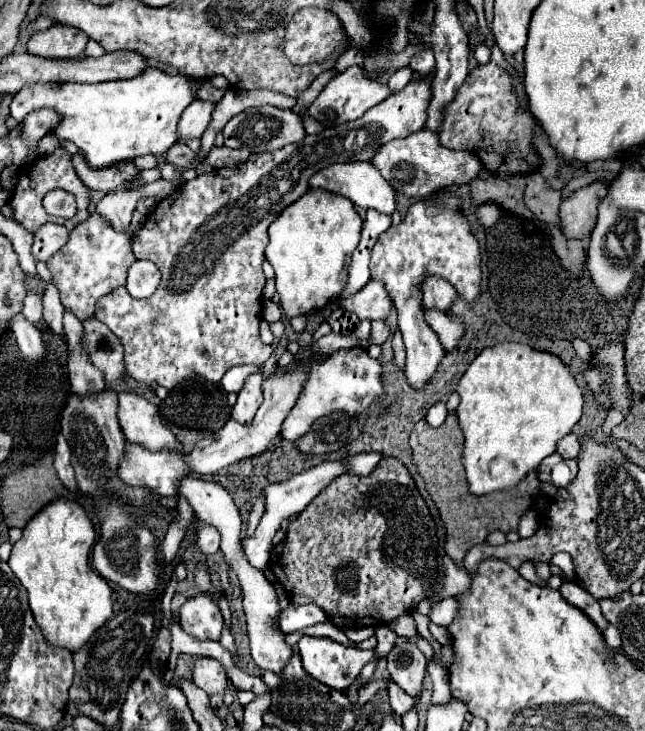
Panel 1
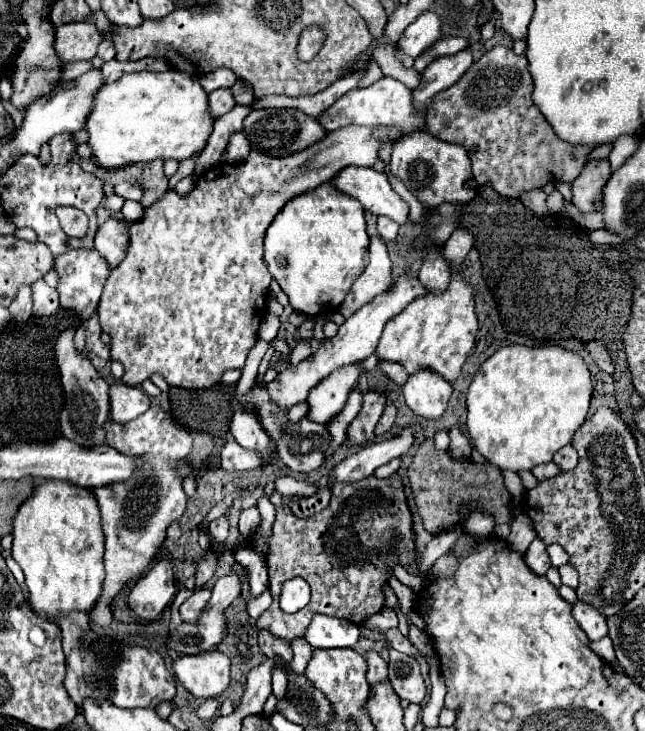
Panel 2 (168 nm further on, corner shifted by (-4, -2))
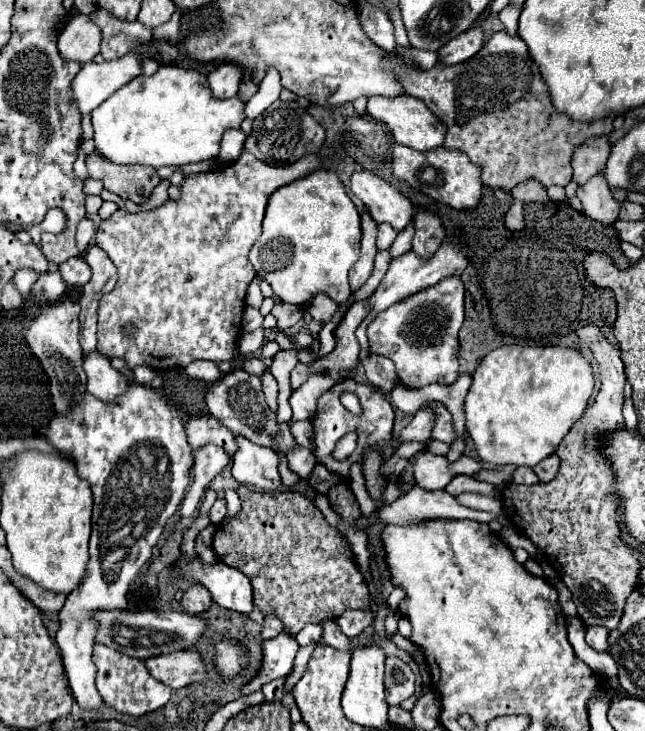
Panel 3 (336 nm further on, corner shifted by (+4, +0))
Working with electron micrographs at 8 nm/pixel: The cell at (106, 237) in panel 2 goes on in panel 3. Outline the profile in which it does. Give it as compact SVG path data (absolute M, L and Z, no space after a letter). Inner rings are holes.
M95 243L89 245L85 259L93 271L93 277L83 287L83 297L79 299L79 305L81 305L79 321L81 321L83 353L91 353L97 349L97 335L95 335L95 331L97 331L97 305L99 305L99 299L115 287L117 271L115 271L115 265L111 263L111 259L107 259L107 253L101 247L95 247Z

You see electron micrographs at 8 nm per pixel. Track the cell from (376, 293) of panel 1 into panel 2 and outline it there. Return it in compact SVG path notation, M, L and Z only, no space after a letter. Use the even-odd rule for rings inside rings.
M373 237L369 245L369 263L353 283L343 305L339 307L341 315L351 317L357 309L367 305L371 297L383 293L391 285L393 285L393 277L391 277L391 259L387 255L387 245L381 237Z

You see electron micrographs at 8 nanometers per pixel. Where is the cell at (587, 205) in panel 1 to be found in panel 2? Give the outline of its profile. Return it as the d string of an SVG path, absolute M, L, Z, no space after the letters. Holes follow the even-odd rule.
M591 159L579 173L579 177L571 183L573 189L573 205L579 207L583 213L595 211L593 199L603 193L603 187L611 175L611 167L607 159Z

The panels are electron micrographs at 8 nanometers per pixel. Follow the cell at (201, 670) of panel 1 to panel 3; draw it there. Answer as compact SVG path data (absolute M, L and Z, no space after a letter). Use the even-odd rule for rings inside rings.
M195 649L147 659L147 669L155 679L163 681L171 689L183 689L207 679L207 665Z

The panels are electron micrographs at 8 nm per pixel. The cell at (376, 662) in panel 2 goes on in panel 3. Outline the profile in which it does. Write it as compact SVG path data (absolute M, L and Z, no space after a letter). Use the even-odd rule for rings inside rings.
M325 621L323 623L323 643L335 647L335 649L341 649L341 651L351 651L353 645L351 645L351 639L347 635L343 635L337 627L335 621Z

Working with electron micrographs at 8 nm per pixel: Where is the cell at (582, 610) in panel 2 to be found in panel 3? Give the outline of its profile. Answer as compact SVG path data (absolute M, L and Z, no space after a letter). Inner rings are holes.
M587 627L587 635L585 635L585 641L599 649L599 651L605 651L607 649L607 629L605 627Z

